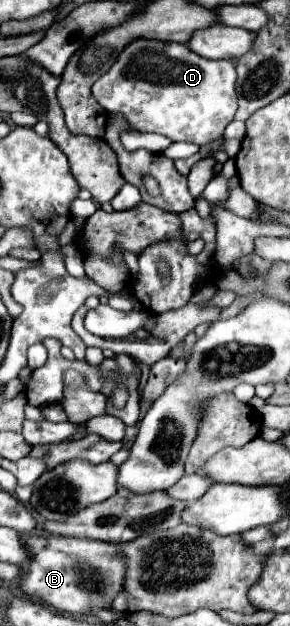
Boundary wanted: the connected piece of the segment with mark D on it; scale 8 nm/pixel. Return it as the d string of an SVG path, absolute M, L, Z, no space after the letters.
M135 39L119 53L113 67L95 81L93 95L105 111L121 113L137 131L159 133L169 137L171 141L189 141L197 145L207 145L223 137L225 127L231 123L237 111L235 79L237 73L233 61L227 59L211 61L205 57L197 57L197 53L193 53L187 45L181 43Z

